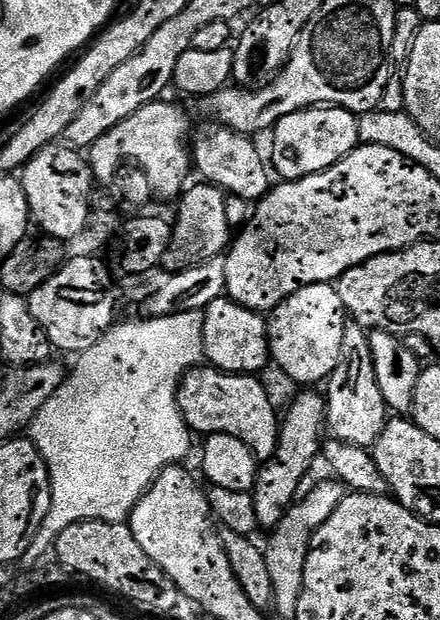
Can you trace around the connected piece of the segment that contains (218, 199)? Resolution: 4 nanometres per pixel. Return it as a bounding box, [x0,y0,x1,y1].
[161,181,231,272]

